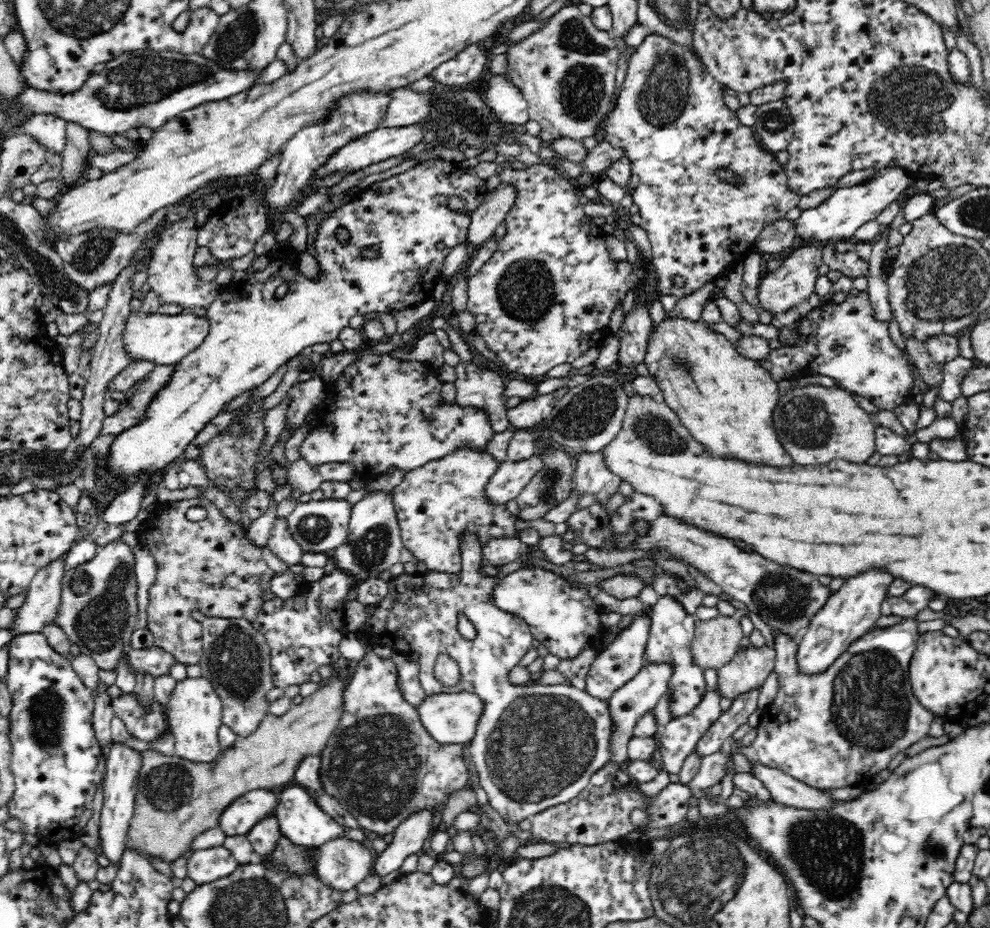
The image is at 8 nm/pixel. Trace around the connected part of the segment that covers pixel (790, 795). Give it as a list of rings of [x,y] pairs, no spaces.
[[[758,761],[750,762],[750,774],[762,782],[771,799],[778,803],[798,808],[822,809],[833,802],[823,791],[796,781],[779,769],[765,766]]]

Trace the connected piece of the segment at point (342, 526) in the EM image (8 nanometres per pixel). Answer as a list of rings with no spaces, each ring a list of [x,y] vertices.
[[[322,499],[299,502],[287,515],[286,527],[292,539],[306,552],[326,552],[346,543],[348,537],[348,522],[350,520],[351,504],[347,500]]]

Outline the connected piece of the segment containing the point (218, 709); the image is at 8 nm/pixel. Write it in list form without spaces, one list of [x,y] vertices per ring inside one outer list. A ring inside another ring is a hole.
[[[188,677],[177,682],[169,712],[169,723],[176,735],[176,753],[178,756],[194,762],[208,763],[215,760],[222,750],[218,741],[218,728],[223,723],[223,702],[215,691],[211,677]]]

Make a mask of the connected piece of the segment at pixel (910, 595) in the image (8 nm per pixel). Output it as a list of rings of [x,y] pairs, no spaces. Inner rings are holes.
[[[912,586],[897,597],[886,597],[881,604],[884,615],[896,614],[896,616],[914,617],[918,612],[926,610],[933,600],[942,599],[942,596],[930,588],[924,586]]]

